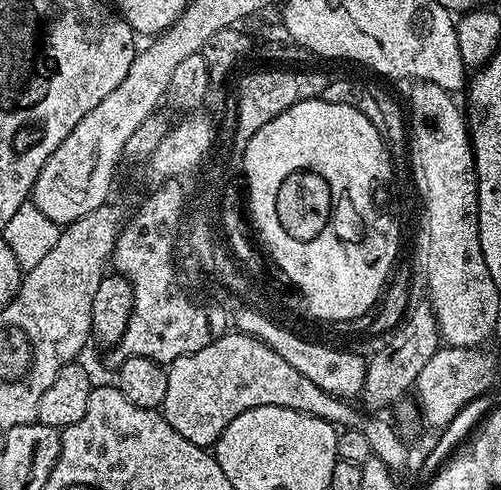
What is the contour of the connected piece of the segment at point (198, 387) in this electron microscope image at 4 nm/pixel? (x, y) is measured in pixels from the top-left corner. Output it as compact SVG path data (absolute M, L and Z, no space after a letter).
M232 333L210 338L206 347L199 353L179 357L168 364L167 397L163 404L163 414L171 429L191 441L191 445L209 449L216 444L218 437L247 409L259 409L263 405L279 405L283 409L295 409L311 417L319 417L338 429L350 427L359 429L367 436L373 450L372 456L395 473L409 463L409 447L392 422L380 419L380 414L356 411L352 402L339 399L336 395L319 389L308 377L303 377L275 349L250 335Z

